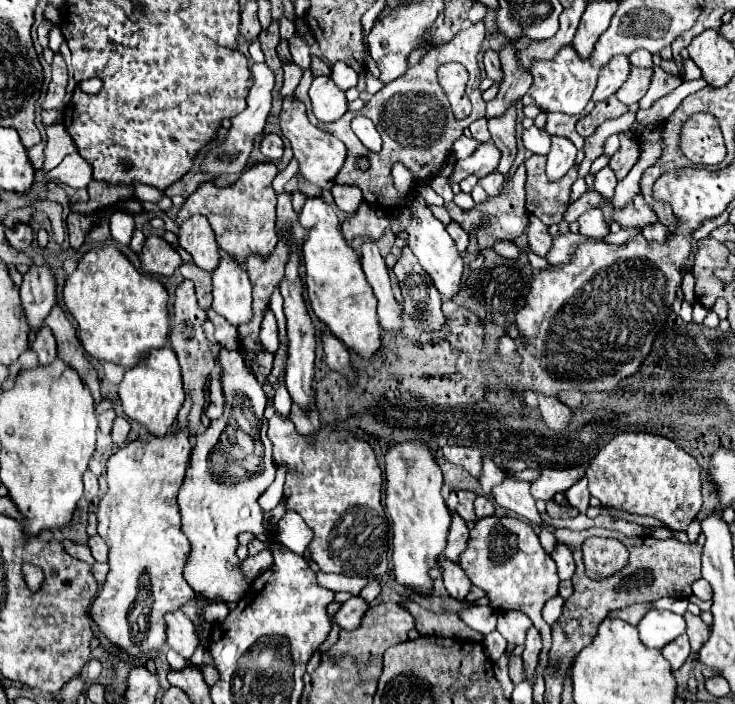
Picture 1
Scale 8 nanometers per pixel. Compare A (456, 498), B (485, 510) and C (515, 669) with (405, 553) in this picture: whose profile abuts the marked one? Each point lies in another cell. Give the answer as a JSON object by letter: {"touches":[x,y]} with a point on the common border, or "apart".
{"A":{"touches":[447,506]},"B":"apart","C":"apart"}

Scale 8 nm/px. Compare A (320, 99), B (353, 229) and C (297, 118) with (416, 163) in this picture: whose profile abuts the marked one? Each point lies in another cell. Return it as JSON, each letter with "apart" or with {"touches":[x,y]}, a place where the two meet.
{"A":{"touches":[334,121]},"B":{"touches":[369,202]},"C":{"touches":[341,141]}}

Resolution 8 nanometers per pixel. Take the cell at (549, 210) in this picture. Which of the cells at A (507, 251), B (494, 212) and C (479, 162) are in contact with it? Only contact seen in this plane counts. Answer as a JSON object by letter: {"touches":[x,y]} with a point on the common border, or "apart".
{"A":"apart","B":{"touches":[524,188]},"C":"apart"}

